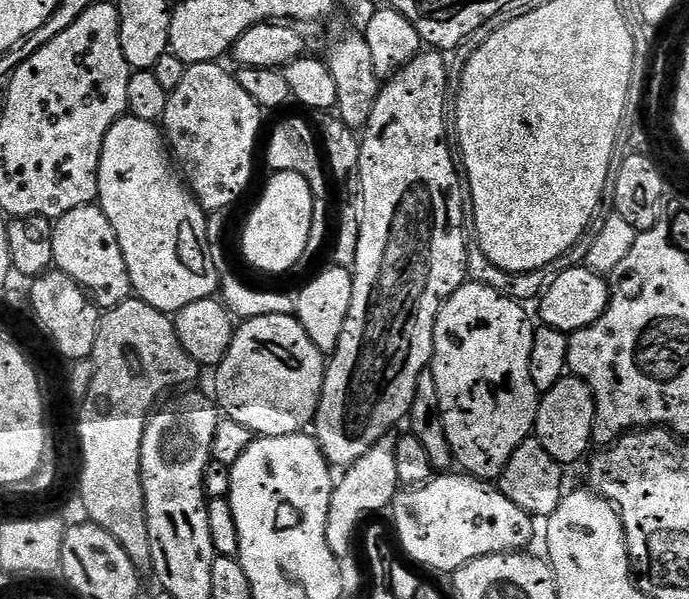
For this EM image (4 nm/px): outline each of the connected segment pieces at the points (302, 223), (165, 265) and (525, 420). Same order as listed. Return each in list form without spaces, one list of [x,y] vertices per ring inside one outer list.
[[[272,172],[256,209],[244,224],[244,256],[260,272],[288,272],[308,252],[316,200],[297,172]]]
[[[124,114],[106,134],[100,159],[98,206],[106,218],[110,218],[114,234],[118,234],[118,246],[122,246],[122,254],[126,258],[132,291],[139,299],[162,313],[175,314],[184,309],[186,297],[188,300],[210,300],[217,295],[222,272],[216,269],[208,253],[208,216],[186,187],[181,173],[174,167],[173,157],[166,147],[166,137],[153,121]]]
[[[465,282],[462,287],[451,296],[442,306],[442,310],[436,319],[434,326],[434,346],[432,347],[432,362],[430,371],[434,378],[434,386],[438,390],[438,402],[440,403],[440,420],[444,423],[446,438],[452,447],[452,455],[457,465],[461,464],[463,471],[469,476],[474,476],[478,480],[485,482],[499,481],[504,471],[508,469],[510,458],[522,442],[533,435],[536,426],[536,415],[540,409],[542,399],[541,393],[536,391],[532,375],[530,374],[530,360],[532,358],[532,347],[534,346],[534,334],[536,328],[528,321],[528,316],[524,313],[525,305],[519,300],[511,300],[510,297],[502,295],[498,290],[494,290],[485,284],[475,282]]]

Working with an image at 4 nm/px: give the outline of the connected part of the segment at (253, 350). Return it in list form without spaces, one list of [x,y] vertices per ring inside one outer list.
[[[270,314],[253,320],[243,321],[233,331],[230,350],[215,369],[215,403],[219,411],[229,420],[241,424],[257,437],[293,436],[295,432],[304,432],[315,421],[320,405],[320,395],[324,385],[326,356],[310,342],[310,334],[296,319],[295,315]]]

